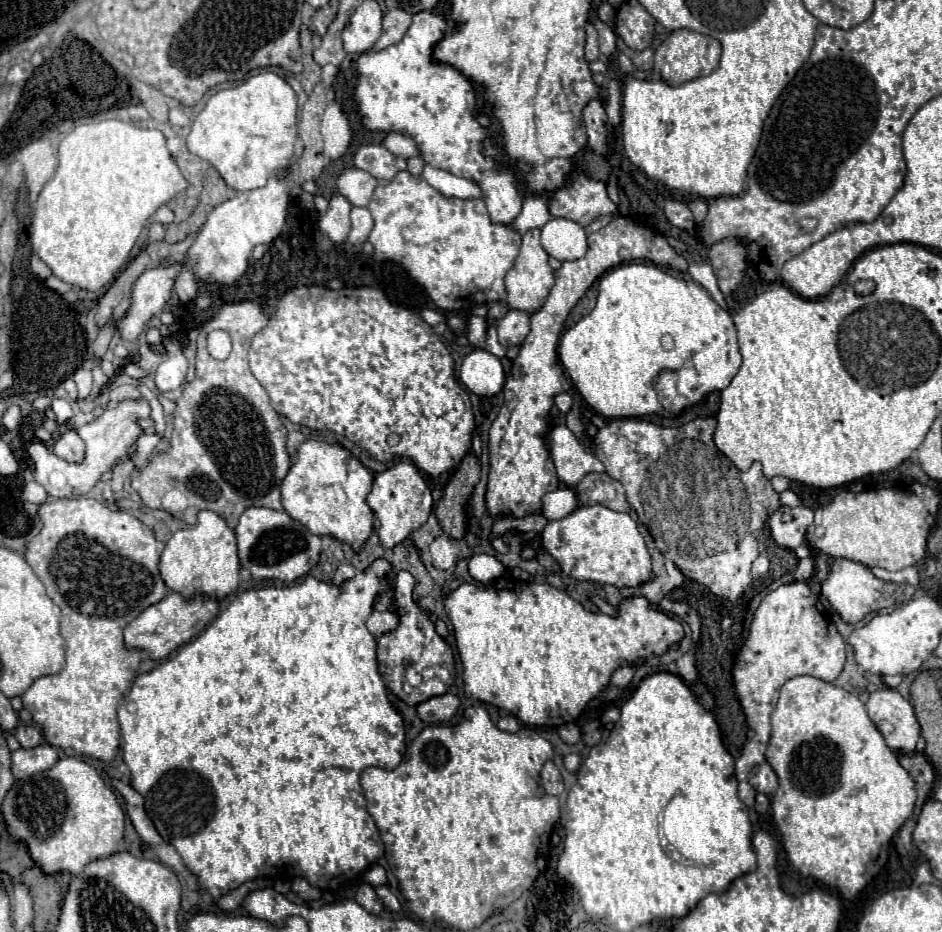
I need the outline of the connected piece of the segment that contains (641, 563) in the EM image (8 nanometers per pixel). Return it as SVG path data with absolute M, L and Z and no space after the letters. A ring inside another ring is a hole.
M604 505L578 507L560 521L550 521L542 531L544 549L556 559L562 573L578 581L608 583L618 589L640 587L654 579L646 543L628 513L616 513Z

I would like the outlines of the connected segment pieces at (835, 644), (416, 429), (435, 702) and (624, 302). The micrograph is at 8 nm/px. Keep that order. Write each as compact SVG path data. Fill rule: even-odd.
M807 582L782 585L762 599L750 627L750 637L744 643L732 671L740 705L758 741L746 745L736 761L738 793L748 807L754 805L754 797L756 797L756 791L748 783L748 773L754 765L764 761L764 749L770 739L770 715L776 707L780 687L788 679L798 675L812 675L832 683L840 675L844 661L846 661L844 639L836 631L834 623L830 623L820 613L819 597L815 596Z
M343 284L344 289L340 291L326 287L290 289L278 301L276 313L268 325L254 335L250 369L268 391L278 415L298 425L304 425L308 419L318 419L328 431L348 437L376 461L386 463L394 457L404 457L426 475L438 477L454 469L470 451L474 433L470 397L458 383L454 359L434 329L420 313L392 305L384 293L376 289L378 287L346 287ZM375 293L382 293L382 297L378 297L380 301L374 301ZM390 433L396 433L402 443L386 447Z
M444 693L440 697L432 697L424 703L420 703L416 709L418 709L418 717L432 725L432 723L440 723L440 721L450 721L452 715L458 711L458 705L460 705L460 699L456 695L450 695L450 693Z
M651 261L621 264L602 275L596 307L562 335L558 355L582 397L596 414L606 419L650 414L675 417L687 407L698 404L706 393L728 387L742 364L730 313L718 307L694 281L674 279Z

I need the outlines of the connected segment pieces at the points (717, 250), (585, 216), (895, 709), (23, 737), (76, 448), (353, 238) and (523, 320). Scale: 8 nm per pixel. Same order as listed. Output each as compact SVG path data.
M726 239L708 249L710 263L718 277L718 285L724 295L732 293L746 269L746 249L742 243Z
M584 173L574 175L572 183L558 189L548 201L548 207L554 217L566 217L584 227L600 215L618 213L618 207L608 199L606 185L588 179Z
M878 689L866 703L868 717L874 721L886 745L896 753L914 753L920 739L920 725L914 707L896 689Z
M18 725L14 731L14 737L20 741L24 749L32 749L42 743L42 733L36 725Z
M66 431L54 443L54 453L68 463L80 463L84 461L84 441L76 431Z
M352 207L350 219L352 219L352 231L350 231L348 241L350 241L352 245L362 245L362 243L368 239L370 231L372 231L372 225L374 225L372 215L370 215L370 211L364 209L364 207Z
M512 309L496 323L496 331L498 331L498 341L502 347L520 345L530 333L530 315L524 311Z

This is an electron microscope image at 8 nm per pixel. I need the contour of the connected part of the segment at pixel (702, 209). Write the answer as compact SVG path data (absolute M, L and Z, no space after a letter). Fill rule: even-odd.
M692 199L692 201L688 203L688 207L690 207L690 211L692 211L692 215L694 215L694 221L696 221L696 223L704 221L706 211L708 211L708 207L706 207L706 201L704 201L704 199Z

